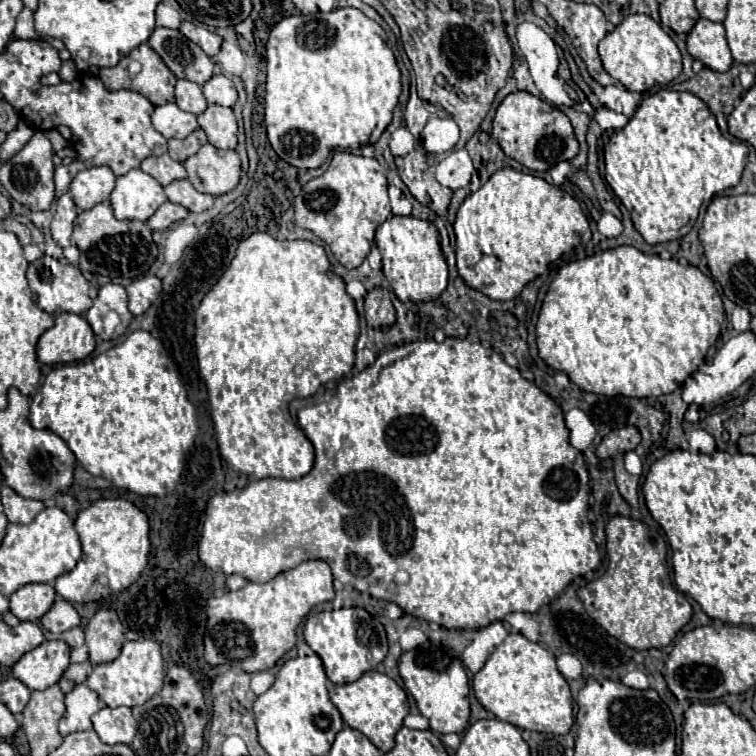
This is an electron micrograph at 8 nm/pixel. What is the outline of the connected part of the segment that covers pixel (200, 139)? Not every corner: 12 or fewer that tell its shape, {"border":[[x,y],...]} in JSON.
{"border":[[202,129],[186,139],[168,139],[168,155],[184,163],[206,143]]}

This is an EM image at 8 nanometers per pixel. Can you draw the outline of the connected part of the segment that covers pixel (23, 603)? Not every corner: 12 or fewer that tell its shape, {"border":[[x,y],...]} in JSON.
{"border":[[30,583],[10,595],[20,621],[38,621],[54,603],[48,583]]}

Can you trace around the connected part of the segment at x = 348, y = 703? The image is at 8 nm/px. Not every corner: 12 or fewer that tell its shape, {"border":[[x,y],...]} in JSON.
{"border":[[384,673],[332,685],[342,719],[380,751],[408,715],[408,695]]}

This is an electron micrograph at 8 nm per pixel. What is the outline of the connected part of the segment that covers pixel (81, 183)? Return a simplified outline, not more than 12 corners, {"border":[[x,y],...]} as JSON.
{"border":[[110,167],[80,171],[70,195],[82,211],[108,201],[116,175]]}

